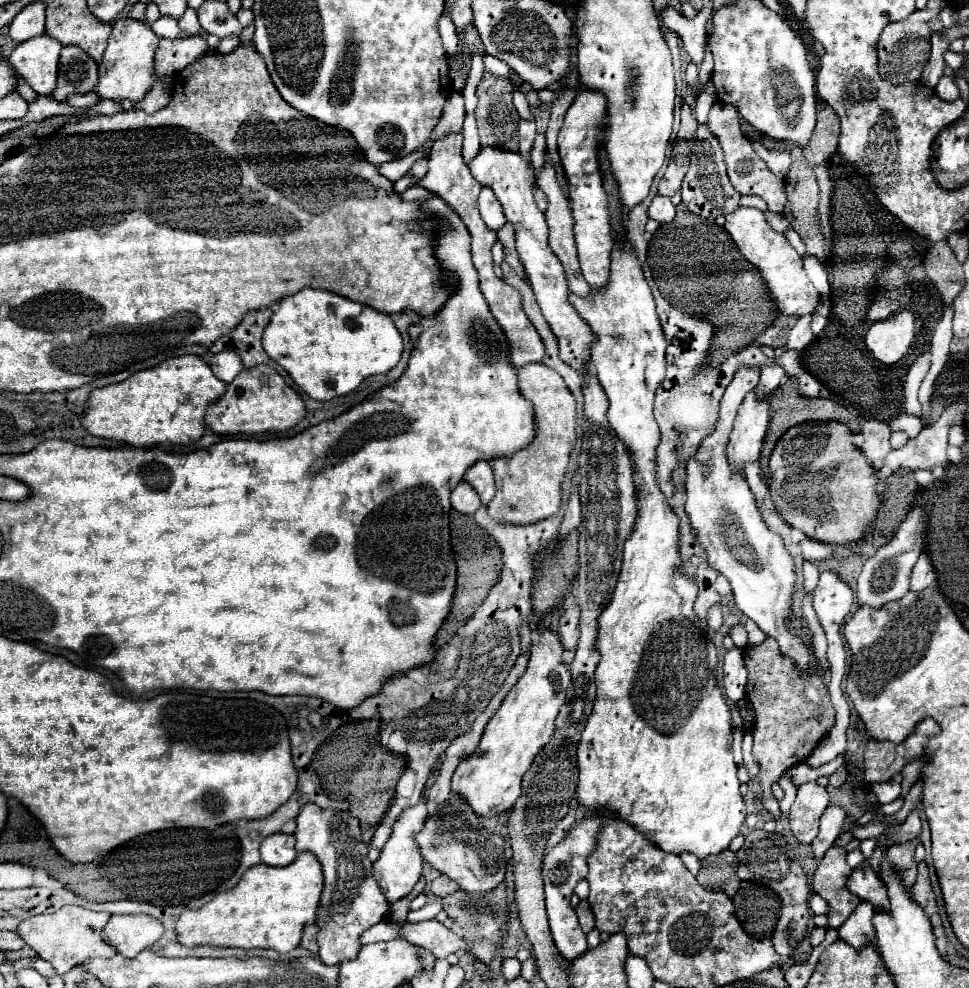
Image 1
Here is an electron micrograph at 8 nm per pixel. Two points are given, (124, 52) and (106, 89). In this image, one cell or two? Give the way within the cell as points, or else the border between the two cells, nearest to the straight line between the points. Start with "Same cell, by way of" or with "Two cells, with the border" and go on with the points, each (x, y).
Same cell, by way of (127, 61), (111, 80)

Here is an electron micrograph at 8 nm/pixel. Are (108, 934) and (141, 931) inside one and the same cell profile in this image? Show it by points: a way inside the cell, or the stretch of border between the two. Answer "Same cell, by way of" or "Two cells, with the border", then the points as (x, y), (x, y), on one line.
Same cell, by way of (125, 929)

